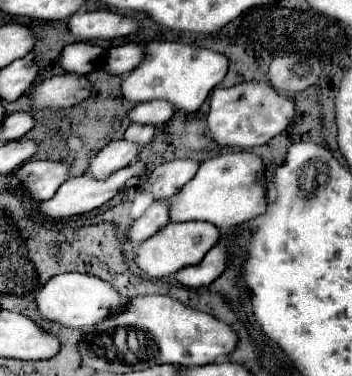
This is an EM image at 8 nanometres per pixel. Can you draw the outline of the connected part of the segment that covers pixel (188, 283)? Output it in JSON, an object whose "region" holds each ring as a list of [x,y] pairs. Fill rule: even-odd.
{"region":[[[217,245],[213,247],[201,263],[197,265],[189,265],[189,267],[183,267],[179,269],[173,277],[177,283],[185,285],[185,287],[191,287],[191,289],[197,289],[197,287],[207,287],[211,285],[225,269],[225,263],[227,263],[227,253],[223,249],[223,245]]]}

